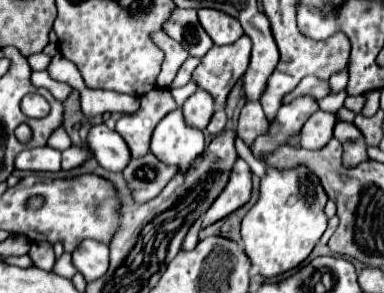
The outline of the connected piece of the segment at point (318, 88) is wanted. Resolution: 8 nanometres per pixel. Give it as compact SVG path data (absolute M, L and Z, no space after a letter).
M305 77L305 79L301 81L301 87L295 87L291 93L287 93L281 103L283 103L283 105L289 105L289 101L293 101L293 99L297 99L297 97L303 97L303 95L311 95L311 97L315 97L315 99L321 99L321 97L329 95L329 85L327 85L325 81L315 79L315 77Z

